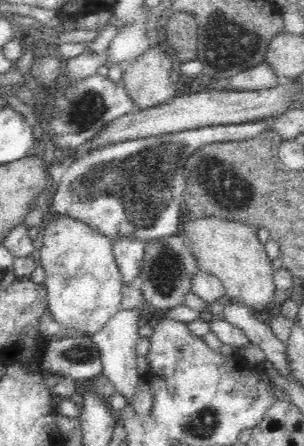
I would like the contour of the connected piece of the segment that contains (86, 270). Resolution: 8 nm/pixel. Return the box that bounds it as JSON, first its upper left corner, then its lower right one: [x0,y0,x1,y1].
[37,213,125,336]

